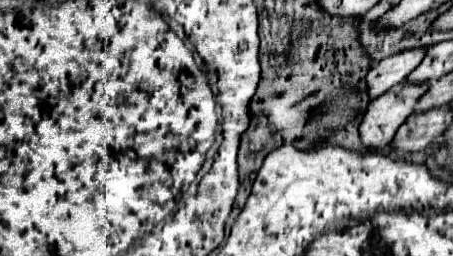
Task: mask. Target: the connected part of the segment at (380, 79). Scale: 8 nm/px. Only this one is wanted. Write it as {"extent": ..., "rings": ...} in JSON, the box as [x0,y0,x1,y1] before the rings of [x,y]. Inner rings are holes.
{"extent":[366,47,426,97],"rings":[[[418,47],[418,49],[406,49],[402,53],[390,55],[374,63],[366,79],[370,97],[378,97],[388,89],[392,89],[394,85],[402,83],[410,75],[410,71],[414,71],[422,63],[424,57],[426,57],[426,49]]]}

